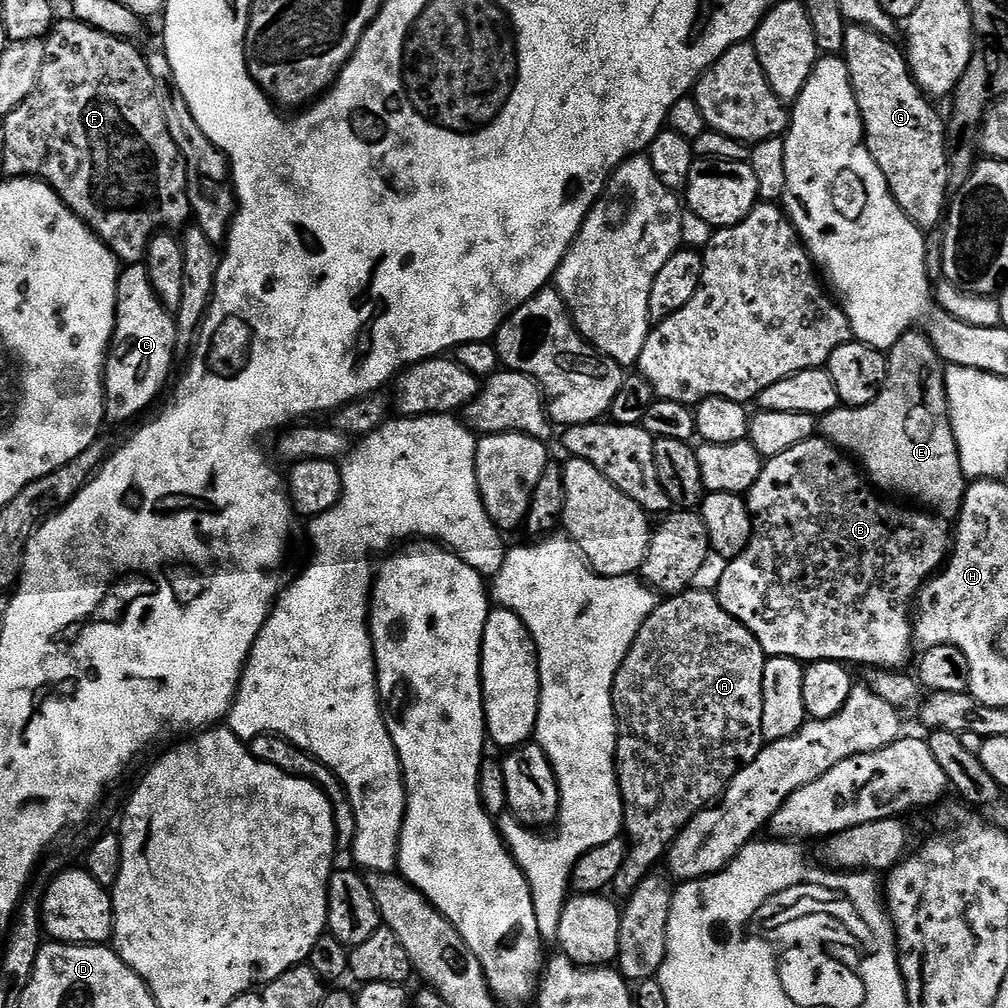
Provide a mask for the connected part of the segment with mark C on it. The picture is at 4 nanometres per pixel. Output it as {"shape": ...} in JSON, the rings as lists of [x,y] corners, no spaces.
{"shape":[[[143,263],[127,265],[120,273],[120,284],[116,288],[116,333],[112,336],[112,343],[108,353],[108,361],[104,364],[104,414],[109,421],[112,420],[132,420],[139,412],[144,412],[160,396],[160,391],[164,388],[164,383],[168,380],[168,375],[172,372],[172,356],[177,355],[176,351],[176,317],[165,307],[158,298],[154,286],[150,286],[150,276],[144,269]]]}

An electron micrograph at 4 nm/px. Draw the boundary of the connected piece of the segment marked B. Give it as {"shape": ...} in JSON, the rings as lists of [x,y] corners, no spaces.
{"shape":[[[823,438],[798,442],[798,446],[771,457],[760,471],[758,482],[754,482],[754,486],[747,492],[746,499],[748,512],[752,515],[752,540],[746,550],[742,550],[742,554],[723,565],[724,573],[720,576],[720,585],[714,588],[714,595],[726,610],[726,614],[742,622],[742,626],[746,626],[746,630],[750,630],[750,634],[758,638],[765,657],[785,656],[801,662],[839,660],[848,666],[872,664],[873,669],[903,669],[903,664],[907,662],[912,648],[914,649],[914,620],[910,613],[920,589],[929,578],[936,575],[950,555],[949,525],[941,517],[927,511],[917,510],[915,507],[899,508],[898,505],[891,504],[888,501],[891,499],[885,498],[873,487],[851,456]]]}

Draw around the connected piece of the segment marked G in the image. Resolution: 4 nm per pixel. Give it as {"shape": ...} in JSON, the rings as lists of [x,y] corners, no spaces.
{"shape":[[[849,24],[842,56],[848,65],[848,77],[856,91],[856,101],[864,123],[864,145],[870,150],[874,162],[878,162],[878,170],[882,170],[886,186],[894,202],[898,202],[902,214],[906,214],[906,218],[910,218],[910,222],[918,226],[921,232],[928,234],[941,227],[950,203],[948,145],[944,143],[946,124],[942,116],[932,109],[933,101],[916,85],[901,45],[899,48],[892,43],[896,42],[887,36],[880,36],[874,30],[863,28],[861,24]]]}

